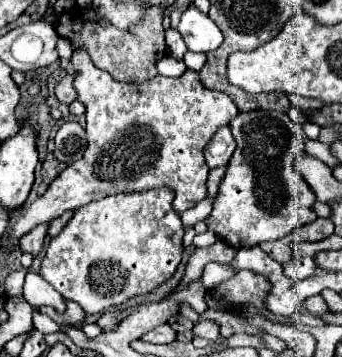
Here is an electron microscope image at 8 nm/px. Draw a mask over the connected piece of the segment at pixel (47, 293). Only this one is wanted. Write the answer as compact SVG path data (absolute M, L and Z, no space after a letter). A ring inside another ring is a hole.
M27 270L27 278L25 278L25 286L23 286L23 298L31 304L31 306L53 306L57 312L65 312L65 298L47 282L43 280L43 276L39 272Z

